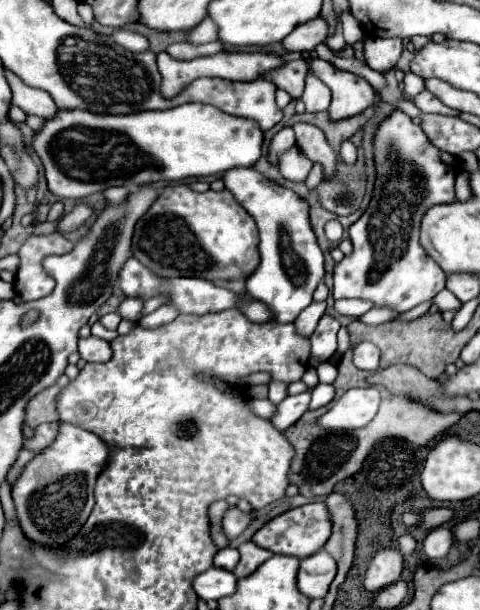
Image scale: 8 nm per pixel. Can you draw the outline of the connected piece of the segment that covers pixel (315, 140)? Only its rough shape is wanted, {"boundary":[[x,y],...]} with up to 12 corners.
{"boundary":[[306,122],[294,124],[298,148],[324,166],[332,178],[336,156],[324,132]]}

